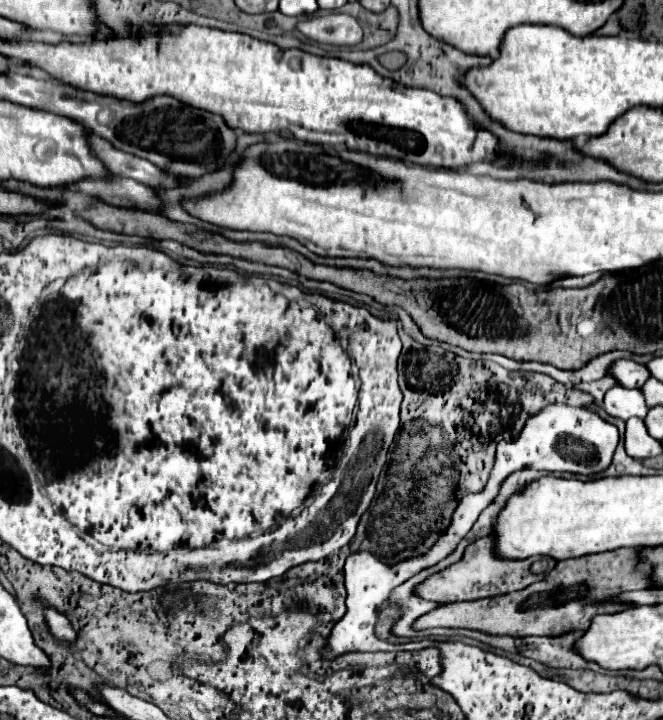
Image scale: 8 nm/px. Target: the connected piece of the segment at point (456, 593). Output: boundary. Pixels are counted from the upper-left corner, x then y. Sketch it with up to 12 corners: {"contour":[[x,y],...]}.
{"contour":[[492,536],[414,588],[448,604],[522,590],[528,560],[492,554]]}

